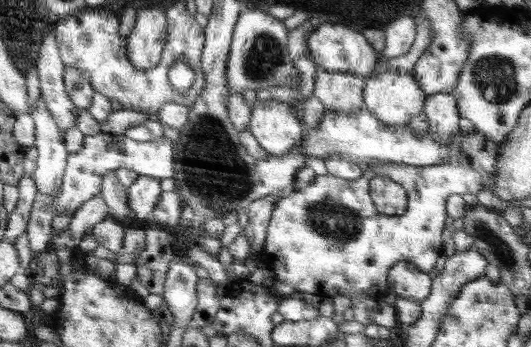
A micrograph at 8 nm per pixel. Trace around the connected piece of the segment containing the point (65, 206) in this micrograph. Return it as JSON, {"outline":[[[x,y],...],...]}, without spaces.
{"outline":[[[94,134],[85,136],[84,146],[80,152],[74,152],[67,156],[67,165],[61,180],[59,193],[56,198],[42,196],[36,193],[36,200],[32,206],[30,218],[27,224],[28,240],[32,249],[32,259],[52,248],[52,240],[56,233],[50,229],[55,216],[67,215],[71,217],[87,201],[97,196],[100,191],[102,177],[111,170],[120,168],[133,170],[138,176],[157,178],[170,178],[174,174],[173,142],[168,138],[160,138],[156,141],[137,142],[120,134]]]}

